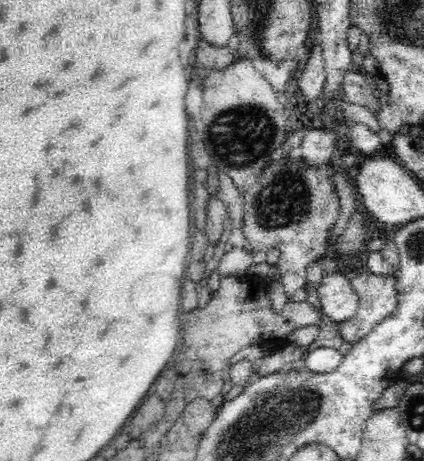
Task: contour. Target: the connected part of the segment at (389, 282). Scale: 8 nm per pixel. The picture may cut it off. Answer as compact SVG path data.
M384 241L382 249L380 249L384 261L388 263L390 271L386 275L374 275L374 273L360 273L356 279L352 279L354 283L354 291L360 295L360 307L356 311L354 317L346 319L344 323L340 323L340 335L342 335L342 341L346 343L358 343L362 341L384 317L388 317L396 305L398 305L398 297L396 297L396 287L394 287L394 281L396 281L396 273L400 271L400 251L396 247L394 241Z

